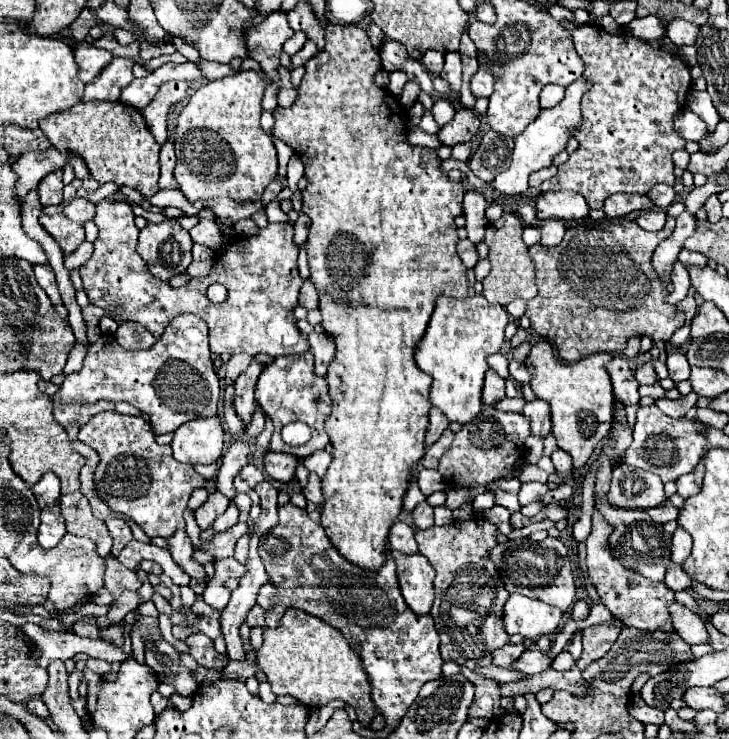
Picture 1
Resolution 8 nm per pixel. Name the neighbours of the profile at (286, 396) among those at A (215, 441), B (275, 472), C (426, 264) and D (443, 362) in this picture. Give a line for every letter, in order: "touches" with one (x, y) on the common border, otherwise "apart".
A: apart
B: touches (286, 453)
C: touches (329, 413)
D: apart

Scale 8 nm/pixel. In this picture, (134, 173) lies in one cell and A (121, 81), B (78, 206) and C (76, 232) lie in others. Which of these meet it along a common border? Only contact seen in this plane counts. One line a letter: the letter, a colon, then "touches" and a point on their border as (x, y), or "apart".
A: touches (98, 102)
B: apart
C: apart

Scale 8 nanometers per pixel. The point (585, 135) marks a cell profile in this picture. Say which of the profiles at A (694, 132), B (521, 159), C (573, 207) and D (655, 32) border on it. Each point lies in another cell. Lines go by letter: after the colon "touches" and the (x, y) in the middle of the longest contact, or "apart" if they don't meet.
A: touches (673, 125)
B: touches (579, 106)
C: touches (569, 190)
D: touches (635, 35)

